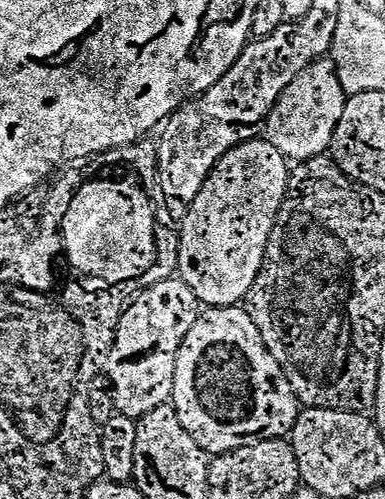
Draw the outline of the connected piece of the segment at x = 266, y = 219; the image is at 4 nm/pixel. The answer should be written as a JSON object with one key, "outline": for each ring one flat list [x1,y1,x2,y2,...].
{"outline":[[264,137,252,138,227,152,203,184,202,191,196,196,180,223,181,247,177,250,177,270,182,282,195,292,202,307,236,306,249,297,249,289,255,284,261,266,265,263,265,249,269,237,273,235,273,226,277,223,277,214,289,194,291,163,283,156,275,144]]}

